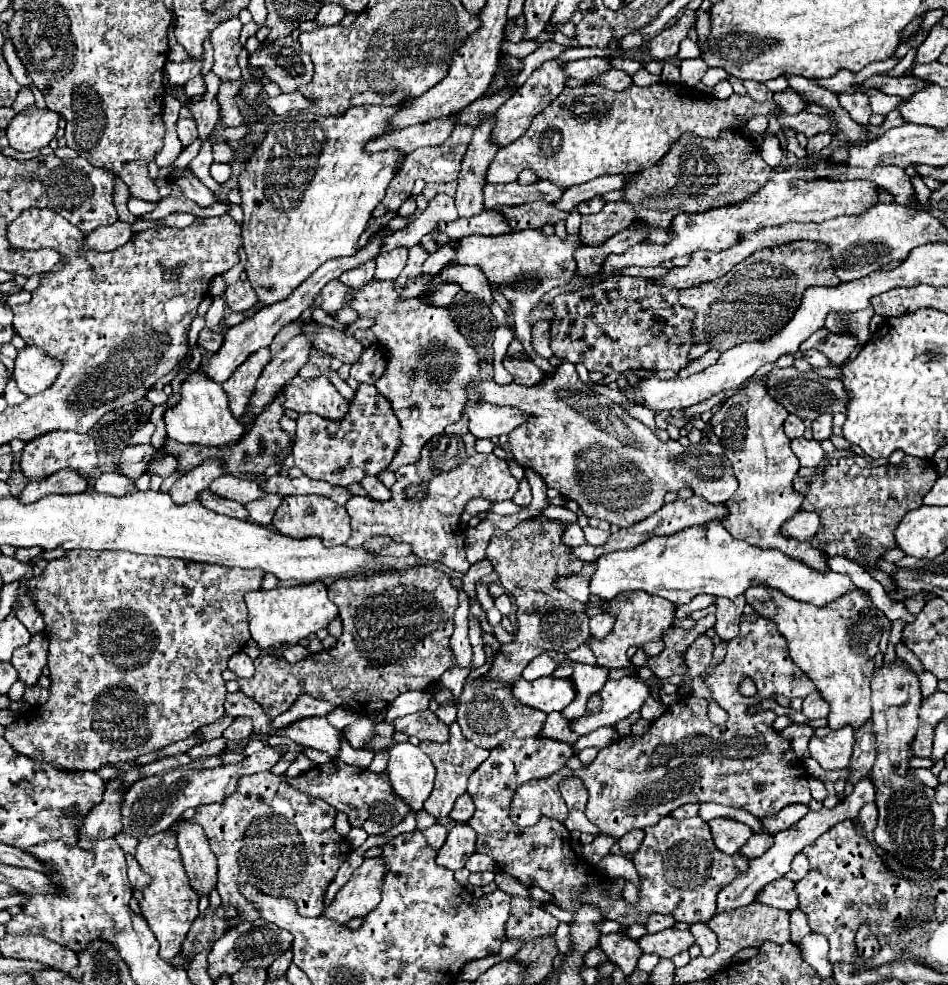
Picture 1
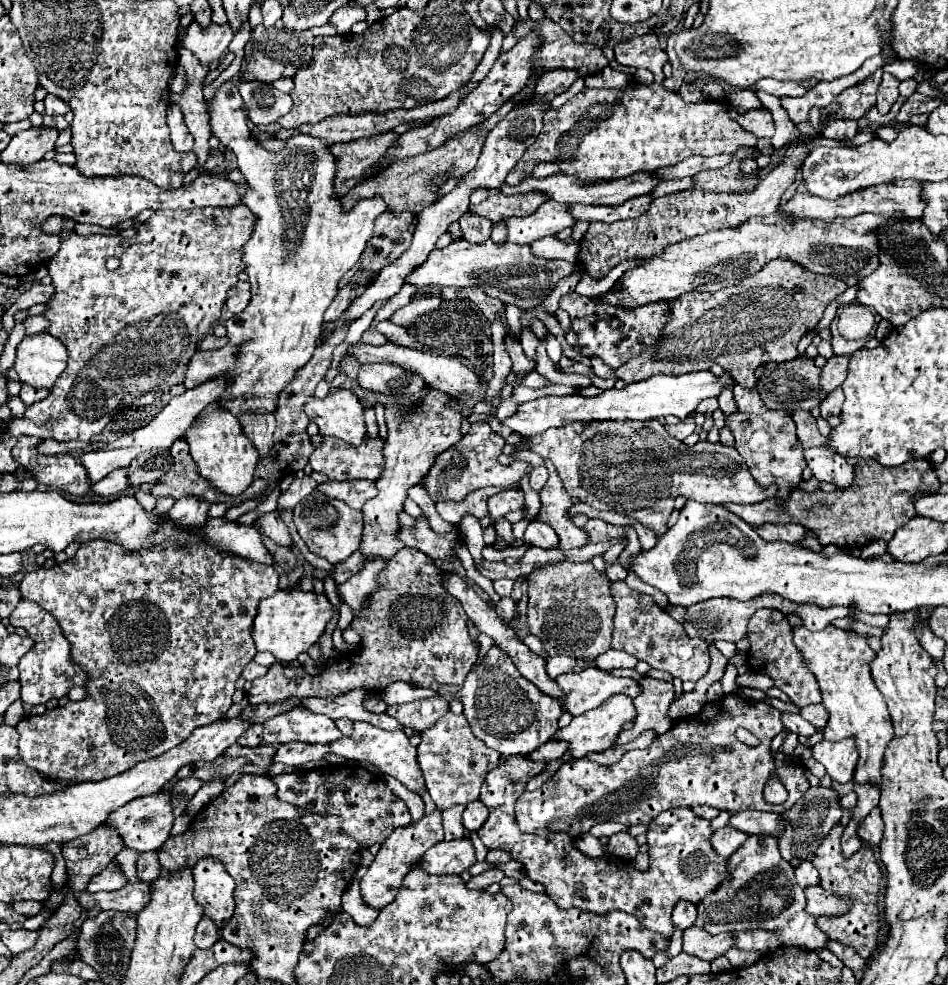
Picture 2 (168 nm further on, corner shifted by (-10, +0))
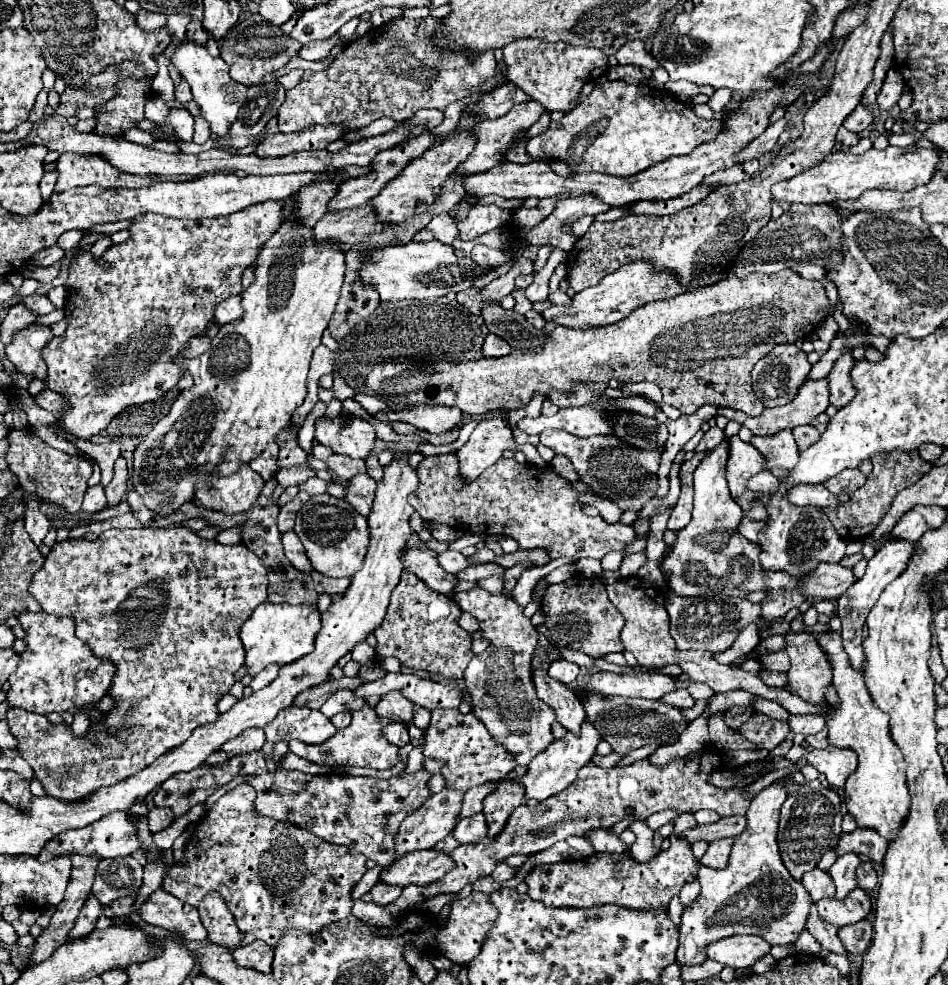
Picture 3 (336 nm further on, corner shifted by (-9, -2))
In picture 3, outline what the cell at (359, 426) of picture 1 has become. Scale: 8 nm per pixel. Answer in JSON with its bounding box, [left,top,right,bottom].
[326,454,366,478]

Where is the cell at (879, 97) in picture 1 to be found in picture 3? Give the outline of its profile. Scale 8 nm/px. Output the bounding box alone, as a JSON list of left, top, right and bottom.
[876,68,906,110]

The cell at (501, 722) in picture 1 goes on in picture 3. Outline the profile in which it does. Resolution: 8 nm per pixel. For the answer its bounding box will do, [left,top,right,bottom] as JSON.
[454,588,554,766]

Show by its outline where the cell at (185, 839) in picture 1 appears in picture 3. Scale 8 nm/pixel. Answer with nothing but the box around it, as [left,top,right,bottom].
[198,894,244,950]

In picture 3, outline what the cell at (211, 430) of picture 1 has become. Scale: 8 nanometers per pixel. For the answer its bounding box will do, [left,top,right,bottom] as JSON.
[198,466,264,514]

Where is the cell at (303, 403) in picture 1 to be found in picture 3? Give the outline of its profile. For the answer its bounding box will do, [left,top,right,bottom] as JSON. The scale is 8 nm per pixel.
[316,416,376,460]

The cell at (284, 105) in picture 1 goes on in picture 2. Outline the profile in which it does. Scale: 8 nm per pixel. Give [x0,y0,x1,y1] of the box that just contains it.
[239,80,291,124]

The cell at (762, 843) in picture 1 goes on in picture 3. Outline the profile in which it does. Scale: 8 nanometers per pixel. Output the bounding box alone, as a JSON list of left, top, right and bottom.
[676,780,812,966]

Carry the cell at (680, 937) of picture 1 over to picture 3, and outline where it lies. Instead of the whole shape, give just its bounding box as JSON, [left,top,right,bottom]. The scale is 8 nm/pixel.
[708,936,770,968]

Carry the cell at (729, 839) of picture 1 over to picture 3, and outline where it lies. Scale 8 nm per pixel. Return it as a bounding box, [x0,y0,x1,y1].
[702,838,732,868]

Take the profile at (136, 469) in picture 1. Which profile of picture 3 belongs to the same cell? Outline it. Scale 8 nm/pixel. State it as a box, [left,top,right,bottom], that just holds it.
[82,484,106,514]

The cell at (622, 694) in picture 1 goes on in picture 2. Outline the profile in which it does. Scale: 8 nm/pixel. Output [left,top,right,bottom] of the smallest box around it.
[553,694,637,758]

